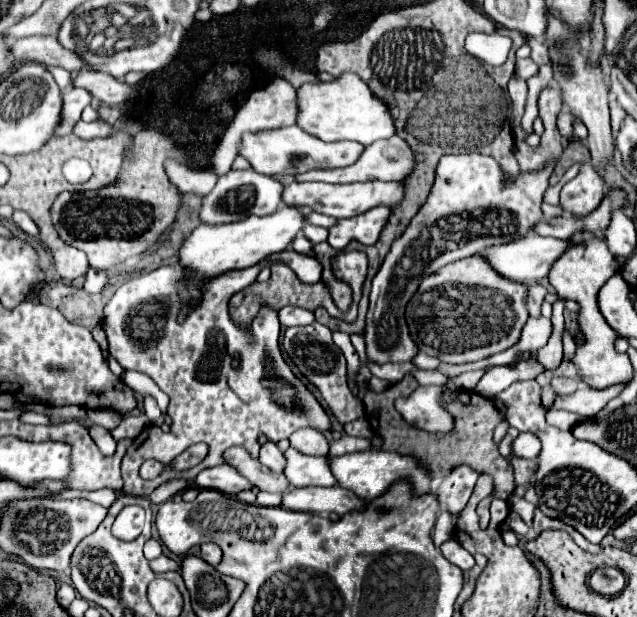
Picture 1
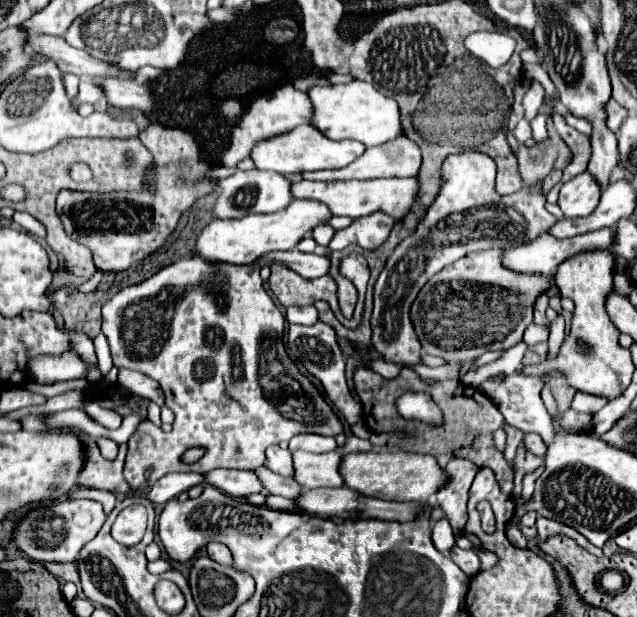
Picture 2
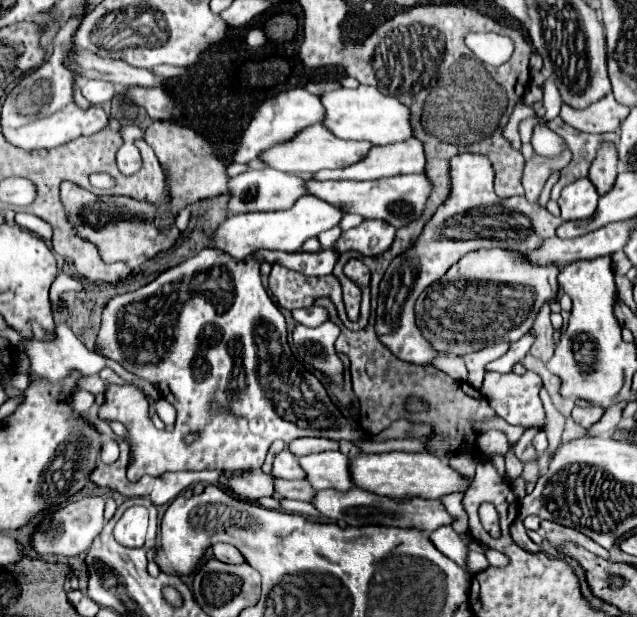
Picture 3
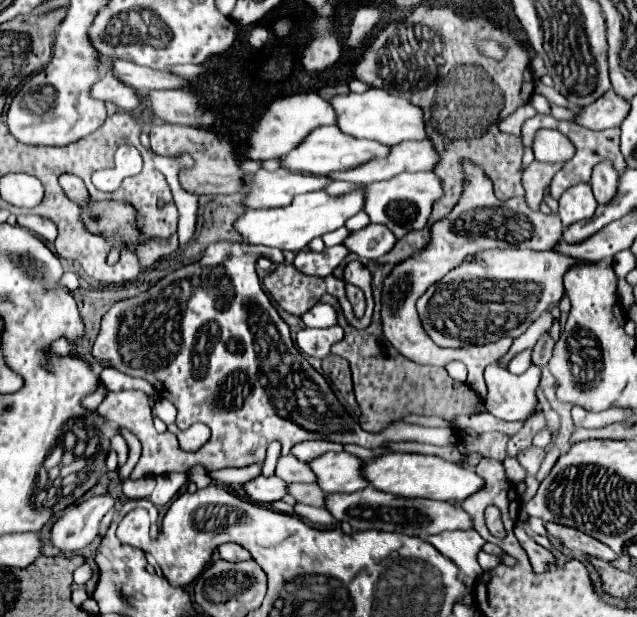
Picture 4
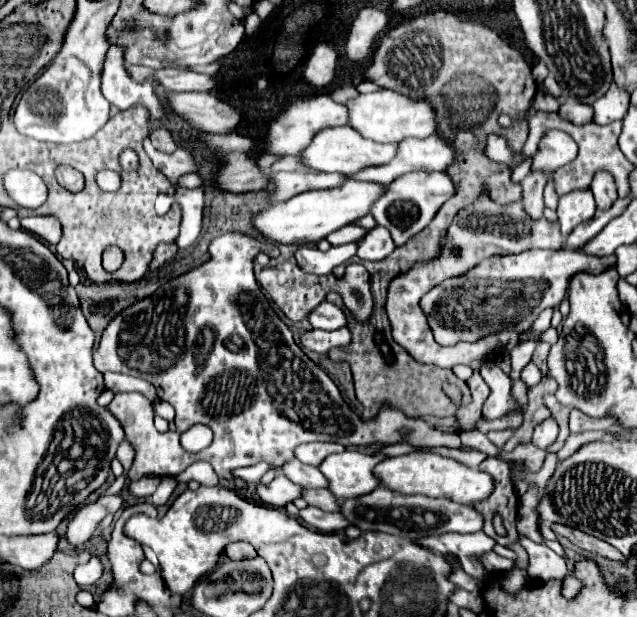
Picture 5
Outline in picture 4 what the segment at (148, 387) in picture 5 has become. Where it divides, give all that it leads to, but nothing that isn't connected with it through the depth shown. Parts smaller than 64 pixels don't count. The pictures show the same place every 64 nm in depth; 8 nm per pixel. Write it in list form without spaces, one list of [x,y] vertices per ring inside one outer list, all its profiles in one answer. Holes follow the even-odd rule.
[[[104,368],[102,374],[100,374],[100,382],[102,382],[109,391],[142,390],[142,392],[146,392],[148,396],[154,396],[152,384],[148,384],[148,382],[142,380],[142,378],[132,378],[132,376],[128,376],[128,374],[122,374],[122,372],[114,370],[114,368]]]

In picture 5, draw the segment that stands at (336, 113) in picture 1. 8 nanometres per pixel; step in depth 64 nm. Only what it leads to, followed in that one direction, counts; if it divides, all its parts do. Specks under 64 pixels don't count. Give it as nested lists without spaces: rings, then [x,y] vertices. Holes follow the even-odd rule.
[[[392,90],[360,94],[344,104],[348,108],[348,126],[374,142],[402,142],[404,138],[428,138],[436,132],[432,106],[426,100],[412,100]]]

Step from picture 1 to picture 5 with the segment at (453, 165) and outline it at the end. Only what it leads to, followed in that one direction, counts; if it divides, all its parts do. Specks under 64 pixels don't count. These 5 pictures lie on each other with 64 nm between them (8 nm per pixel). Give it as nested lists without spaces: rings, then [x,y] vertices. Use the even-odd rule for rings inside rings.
[[[480,192],[480,196],[476,198],[474,204],[462,208],[454,216],[452,224],[446,228],[446,232],[440,240],[440,246],[442,246],[440,256],[436,256],[434,260],[428,260],[428,262],[412,264],[410,270],[400,272],[396,278],[392,278],[392,282],[388,284],[388,294],[386,294],[386,314],[388,314],[390,326],[392,326],[394,342],[400,344],[420,364],[436,364],[440,368],[452,368],[454,364],[466,364],[474,370],[474,376],[468,380],[470,390],[474,392],[474,400],[472,400],[470,408],[476,408],[482,416],[482,404],[488,398],[490,388],[486,386],[486,382],[480,376],[480,366],[488,360],[496,360],[506,350],[510,352],[510,348],[490,346],[490,336],[484,340],[478,340],[478,342],[462,342],[456,346],[436,344],[432,338],[432,332],[428,328],[428,322],[424,320],[424,314],[418,306],[418,300],[430,288],[440,284],[442,280],[446,280],[450,276],[460,276],[462,272],[466,272],[466,268],[476,266],[476,262],[480,262],[492,254],[522,252],[522,250],[530,250],[530,248],[562,248],[564,236],[560,232],[558,222],[548,222],[546,218],[532,220],[526,214],[520,200],[512,202],[512,204],[498,204],[488,196],[488,192]]]

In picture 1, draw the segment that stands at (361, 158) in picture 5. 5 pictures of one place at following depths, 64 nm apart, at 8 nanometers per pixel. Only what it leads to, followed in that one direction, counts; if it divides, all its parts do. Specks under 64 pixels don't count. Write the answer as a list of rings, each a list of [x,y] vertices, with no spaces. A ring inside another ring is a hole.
[[[296,126],[288,128],[278,128],[278,130],[266,130],[266,132],[256,132],[256,134],[242,134],[238,154],[244,156],[252,170],[266,174],[266,176],[276,176],[276,174],[300,174],[308,172],[314,168],[340,168],[352,164],[360,154],[364,146],[356,142],[322,142],[316,140],[314,136],[308,136],[306,132],[300,132]]]

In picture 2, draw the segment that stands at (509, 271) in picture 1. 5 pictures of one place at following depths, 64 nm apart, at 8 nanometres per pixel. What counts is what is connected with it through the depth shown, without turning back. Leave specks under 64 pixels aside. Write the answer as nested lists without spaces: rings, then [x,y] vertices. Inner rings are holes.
[[[604,228],[600,232],[588,232],[588,234],[582,234],[582,236],[574,236],[574,238],[566,238],[566,240],[558,240],[550,234],[540,234],[536,240],[532,242],[526,242],[526,244],[520,244],[516,248],[510,248],[510,250],[504,250],[502,252],[502,264],[512,270],[512,272],[520,272],[520,274],[550,274],[558,268],[558,264],[562,260],[566,260],[568,256],[574,256],[578,252],[584,252],[584,250],[608,250],[612,246],[612,230]]]

